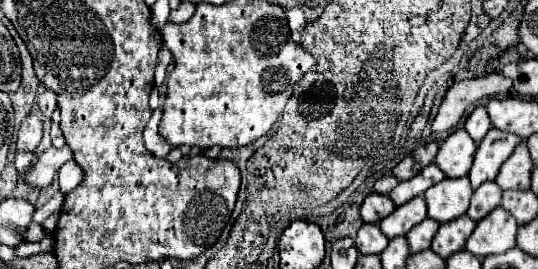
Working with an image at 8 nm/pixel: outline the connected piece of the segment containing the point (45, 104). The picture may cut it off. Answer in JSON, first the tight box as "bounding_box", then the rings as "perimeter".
{"bounding_box":[38,90,58,114],"perimeter":[[[44,90],[38,98],[38,106],[43,114],[53,114],[58,107],[57,96],[52,90]]]}

